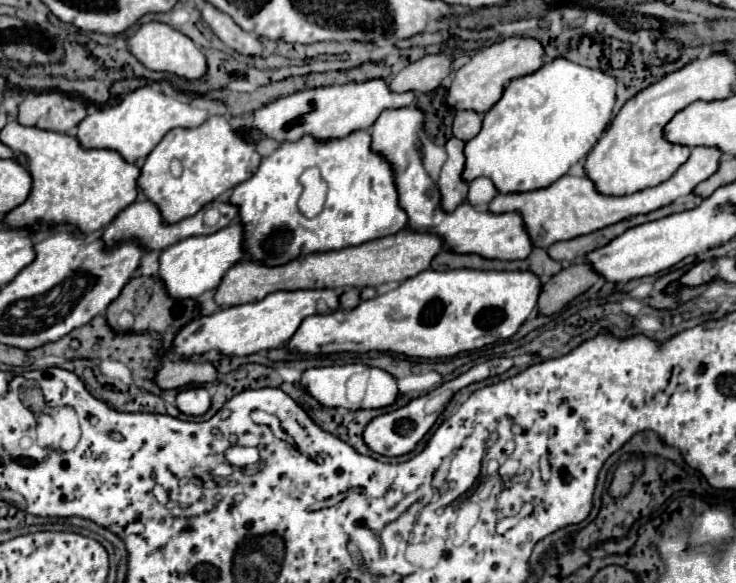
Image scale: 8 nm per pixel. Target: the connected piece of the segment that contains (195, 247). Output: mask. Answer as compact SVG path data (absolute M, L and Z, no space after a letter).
M236 220L230 226L208 234L208 236L190 236L174 246L166 248L160 256L160 278L164 278L164 284L168 286L168 294L172 298L198 298L206 290L218 288L224 274L236 266L246 254L244 250L244 226Z

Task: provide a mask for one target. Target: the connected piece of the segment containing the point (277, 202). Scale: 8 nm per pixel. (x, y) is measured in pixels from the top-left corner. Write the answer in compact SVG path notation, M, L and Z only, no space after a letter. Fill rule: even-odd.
M356 130L334 140L318 140L308 134L296 142L282 142L262 160L252 178L232 190L230 202L240 206L240 220L248 222L250 258L268 266L280 266L316 250L358 246L360 242L396 234L408 224L408 216L398 204L394 168L382 154L372 150L368 130ZM310 166L320 168L328 184L324 210L314 218L306 218L298 210L298 198L302 194L300 174Z

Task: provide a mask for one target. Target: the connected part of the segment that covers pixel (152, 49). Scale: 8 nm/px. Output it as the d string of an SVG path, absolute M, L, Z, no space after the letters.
M146 22L126 40L128 50L150 70L172 72L188 80L200 80L206 74L206 58L204 52L182 32L170 28L162 22Z

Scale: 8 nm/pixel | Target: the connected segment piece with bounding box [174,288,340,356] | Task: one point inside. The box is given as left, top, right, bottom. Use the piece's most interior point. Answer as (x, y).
(241, 330)

